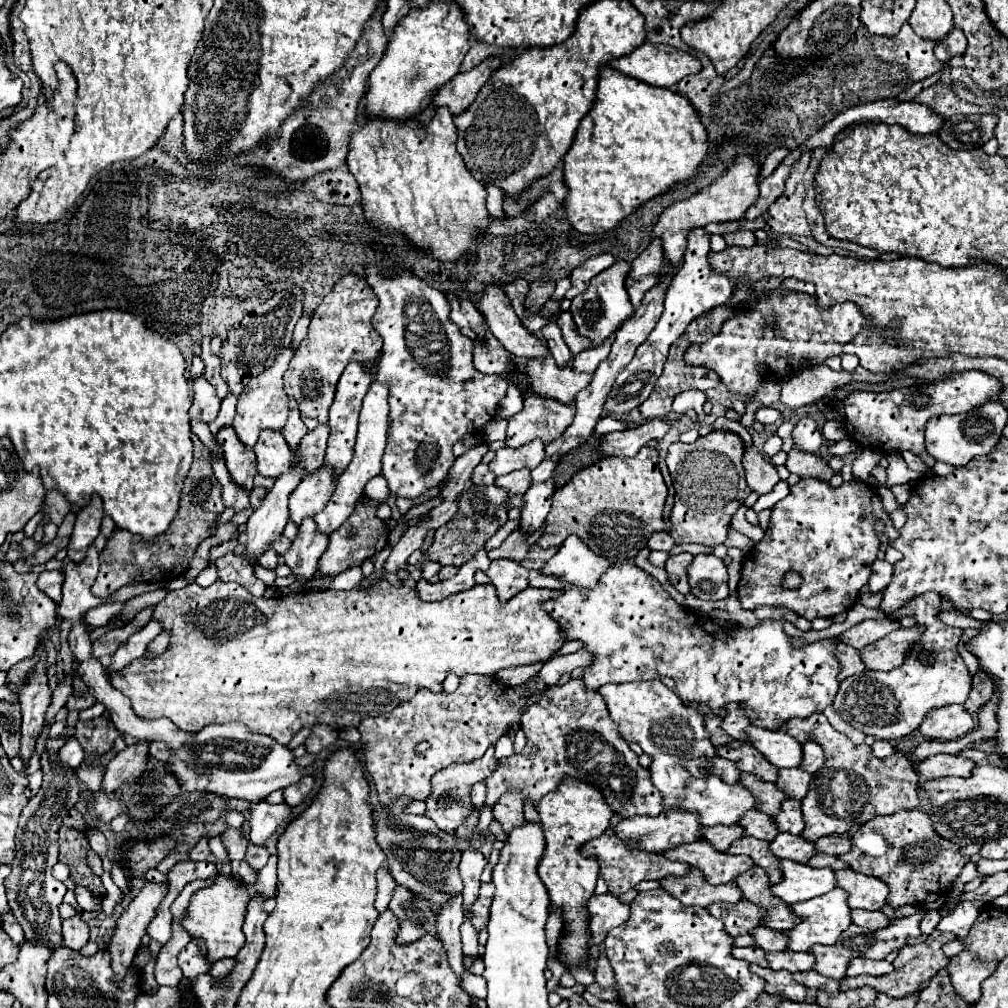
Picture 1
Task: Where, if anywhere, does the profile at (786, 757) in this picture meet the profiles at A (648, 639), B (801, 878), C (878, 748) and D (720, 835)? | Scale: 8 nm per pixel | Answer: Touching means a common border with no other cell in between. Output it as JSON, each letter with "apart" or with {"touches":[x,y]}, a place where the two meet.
{"A":{"touches":[764,727]},"B":"apart","C":"apart","D":"apart"}

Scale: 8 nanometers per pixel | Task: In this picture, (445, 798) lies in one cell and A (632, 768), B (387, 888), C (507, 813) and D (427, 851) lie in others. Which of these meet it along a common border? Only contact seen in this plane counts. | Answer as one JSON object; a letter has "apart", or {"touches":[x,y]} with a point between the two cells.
{"A":{"touches":[492,771]},"B":"apart","C":"apart","D":{"touches":[436,824]}}

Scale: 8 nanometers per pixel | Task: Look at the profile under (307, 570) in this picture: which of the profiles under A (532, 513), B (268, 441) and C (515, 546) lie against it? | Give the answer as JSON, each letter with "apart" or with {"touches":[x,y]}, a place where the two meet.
{"A":"apart","B":"apart","C":"apart"}

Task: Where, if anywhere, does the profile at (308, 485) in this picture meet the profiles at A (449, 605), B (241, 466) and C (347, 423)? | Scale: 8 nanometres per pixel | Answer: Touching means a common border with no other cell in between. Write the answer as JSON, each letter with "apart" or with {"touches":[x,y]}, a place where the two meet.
{"A":"apart","B":"apart","C":{"touches":[330,471]}}

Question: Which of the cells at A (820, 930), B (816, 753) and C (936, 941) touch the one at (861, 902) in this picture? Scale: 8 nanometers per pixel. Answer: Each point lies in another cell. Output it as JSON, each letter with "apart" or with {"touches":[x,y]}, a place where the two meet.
{"A":{"touches":[848,896]},"B":"apart","C":"apart"}

